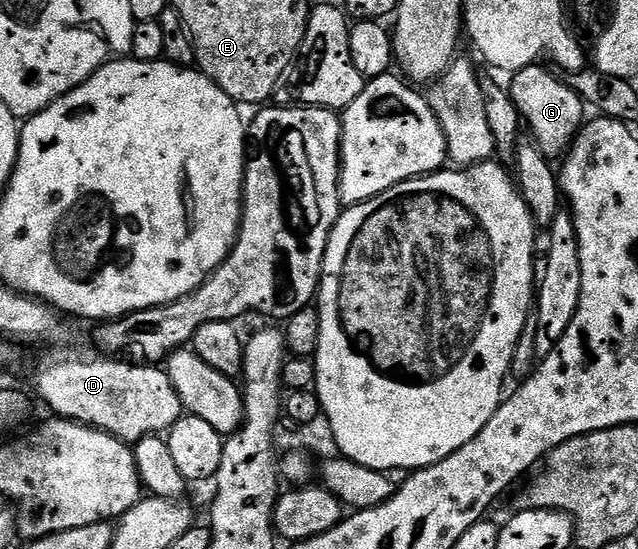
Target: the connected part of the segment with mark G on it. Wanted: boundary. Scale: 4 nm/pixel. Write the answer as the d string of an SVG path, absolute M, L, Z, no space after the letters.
M543 64L527 66L523 70L514 71L515 78L509 85L509 93L519 109L519 116L525 123L526 129L531 129L534 141L542 154L555 160L566 155L571 149L572 142L579 135L579 128L585 121L583 109L585 103L577 92L570 89L562 77L550 74Z

